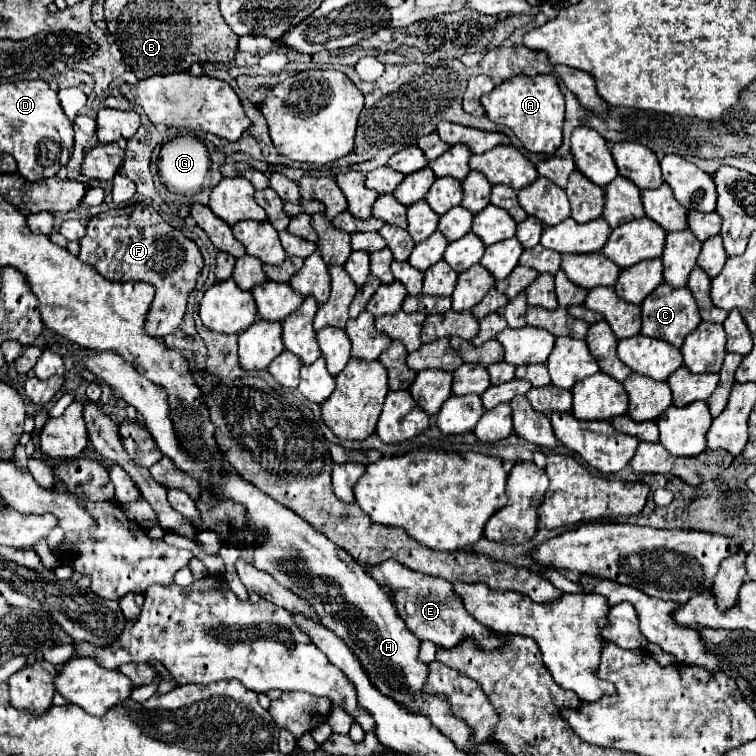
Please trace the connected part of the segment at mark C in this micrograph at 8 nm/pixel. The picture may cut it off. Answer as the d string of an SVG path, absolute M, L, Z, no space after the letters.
M668 283L658 285L642 303L642 335L664 339L674 347L682 347L684 337L700 325L700 311L694 295L688 287L670 287Z

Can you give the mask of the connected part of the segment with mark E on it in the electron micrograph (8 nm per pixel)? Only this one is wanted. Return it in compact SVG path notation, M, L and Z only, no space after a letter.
M384 561L378 565L366 565L366 573L376 579L376 583L386 585L394 597L394 605L398 609L398 615L406 621L406 627L420 639L420 641L432 641L438 647L454 647L462 639L472 637L482 649L496 649L502 645L500 639L492 637L492 631L478 623L470 613L462 607L462 599L458 599L452 591L452 583L410 571L398 561Z

